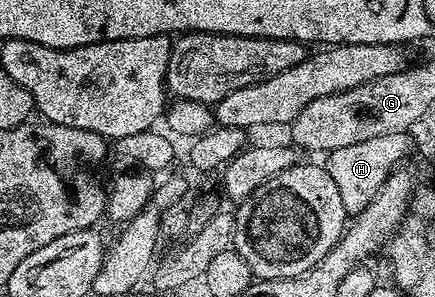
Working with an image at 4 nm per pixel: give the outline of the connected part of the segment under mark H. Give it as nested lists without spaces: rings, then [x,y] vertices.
[[[407,133],[383,134],[358,142],[356,145],[341,147],[325,157],[324,167],[332,174],[332,182],[340,189],[340,202],[344,202],[347,213],[357,214],[365,210],[376,194],[384,186],[384,182],[395,168],[410,152],[410,136]]]

